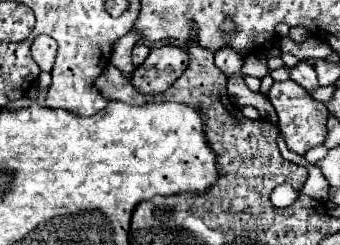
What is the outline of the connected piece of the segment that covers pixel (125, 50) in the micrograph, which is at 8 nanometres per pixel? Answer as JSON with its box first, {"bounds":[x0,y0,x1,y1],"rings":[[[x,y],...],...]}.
{"bounds":[111,32,139,74],"rings":[[[129,32],[125,38],[117,40],[117,44],[113,48],[113,54],[111,54],[111,64],[117,66],[121,72],[131,74],[135,70],[135,66],[131,62],[131,50],[137,44],[137,40],[139,40],[137,32]]]}

